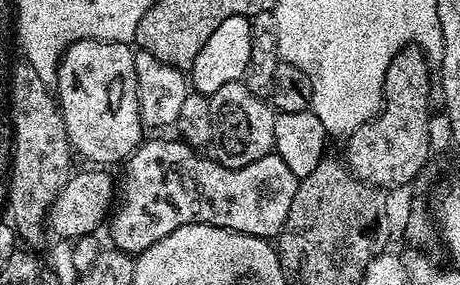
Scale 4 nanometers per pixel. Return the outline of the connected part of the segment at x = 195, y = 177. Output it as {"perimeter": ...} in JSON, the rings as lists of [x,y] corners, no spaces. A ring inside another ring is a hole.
{"perimeter":[[[146,138],[136,153],[125,160],[125,176],[119,179],[119,202],[112,208],[111,218],[107,223],[109,235],[113,238],[112,246],[116,250],[136,257],[155,245],[155,241],[163,241],[167,233],[175,233],[175,229],[192,223],[226,227],[260,239],[272,240],[279,234],[283,221],[287,221],[287,212],[291,210],[291,201],[299,182],[295,173],[291,173],[290,167],[283,162],[283,157],[270,153],[259,157],[259,161],[251,161],[251,165],[225,167],[212,157],[204,159],[201,156],[204,154],[199,153],[198,148],[188,147],[180,138],[172,138]]]}

